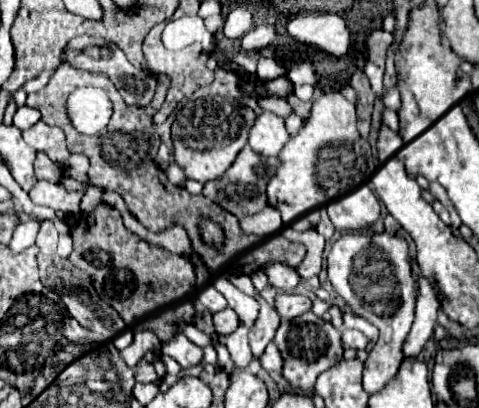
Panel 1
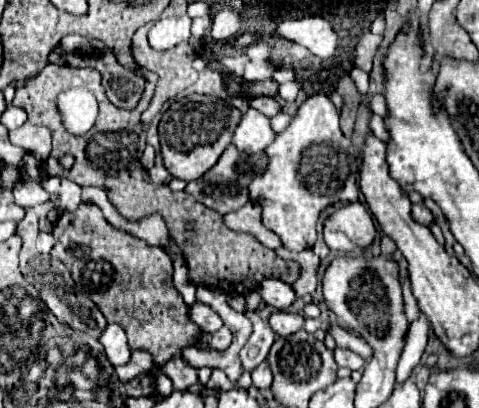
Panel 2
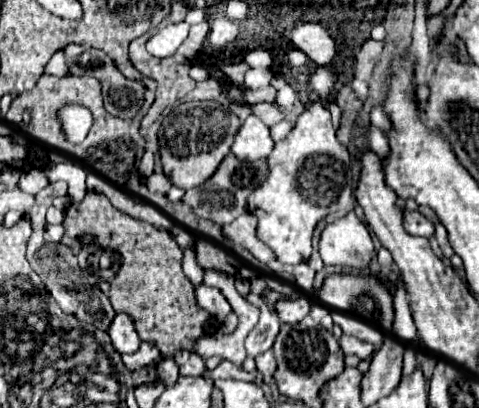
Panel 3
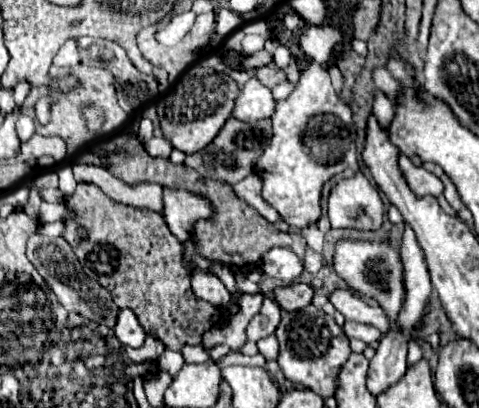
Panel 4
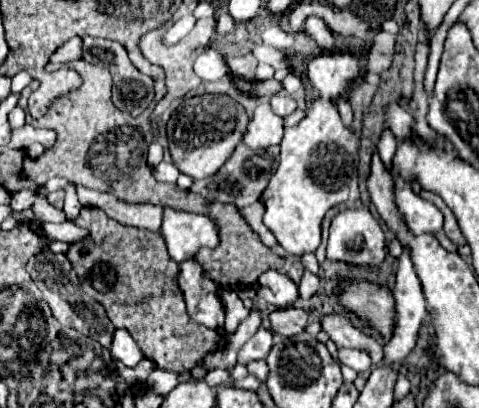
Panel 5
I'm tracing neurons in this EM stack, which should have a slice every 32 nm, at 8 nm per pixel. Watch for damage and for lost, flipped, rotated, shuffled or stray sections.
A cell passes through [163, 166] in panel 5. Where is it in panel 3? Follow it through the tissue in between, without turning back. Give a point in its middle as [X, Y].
[158, 182]

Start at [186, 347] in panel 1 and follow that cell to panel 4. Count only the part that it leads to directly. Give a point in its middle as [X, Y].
[197, 355]

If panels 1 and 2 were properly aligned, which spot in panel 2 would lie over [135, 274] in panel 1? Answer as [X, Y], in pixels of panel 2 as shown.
[111, 266]

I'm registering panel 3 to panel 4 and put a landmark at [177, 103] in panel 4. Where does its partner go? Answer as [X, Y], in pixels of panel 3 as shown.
[182, 135]

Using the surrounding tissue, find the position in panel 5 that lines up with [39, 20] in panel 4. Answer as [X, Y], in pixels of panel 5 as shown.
[40, 18]

